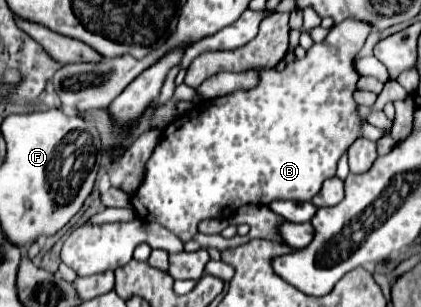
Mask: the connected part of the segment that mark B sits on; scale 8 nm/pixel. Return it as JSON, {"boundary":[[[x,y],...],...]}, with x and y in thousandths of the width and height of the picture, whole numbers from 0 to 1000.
{"boundary":[[[812,68],[784,94],[765,140],[746,140],[717,192],[698,192],[670,231],[613,218],[613,277],[589,296],[551,296],[475,336],[409,394],[361,511],[347,531],[342,583],[314,642],[314,674],[333,720],[366,720],[447,785],[485,713],[546,707],[570,668],[637,668],[656,648],[736,655],[765,596],[798,570],[798,537],[827,479],[855,446],[860,381],[841,329],[855,257],[841,199],[879,94],[855,68]]]}

